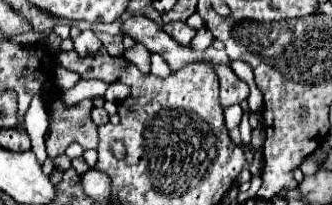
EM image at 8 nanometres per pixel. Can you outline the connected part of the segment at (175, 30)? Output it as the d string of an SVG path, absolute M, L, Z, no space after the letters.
M169 22L163 26L163 30L167 30L169 36L175 38L177 42L181 42L183 46L189 44L195 36L195 28L191 28L187 22Z

